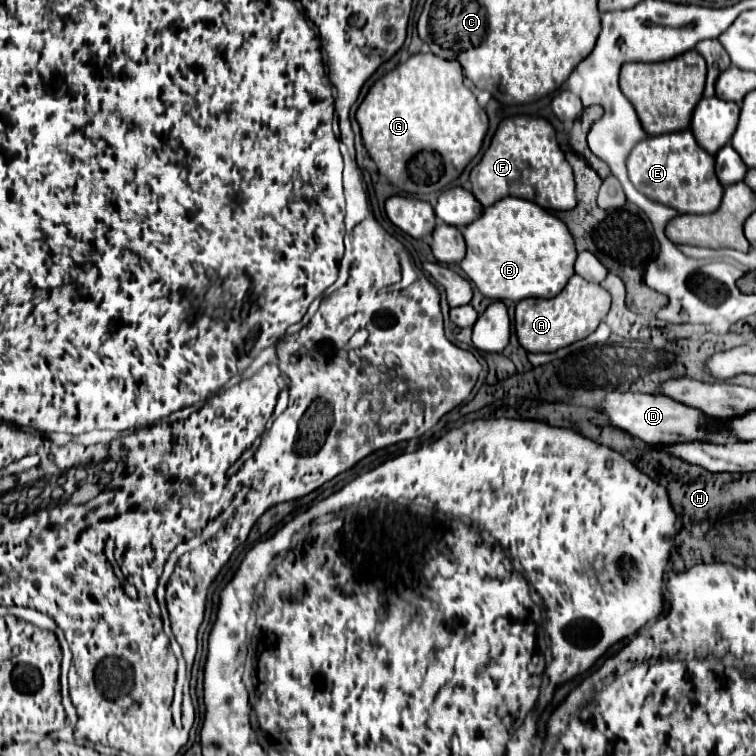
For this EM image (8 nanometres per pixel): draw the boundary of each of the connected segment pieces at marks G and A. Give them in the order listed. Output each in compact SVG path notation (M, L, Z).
M416 53L380 77L356 113L368 155L392 185L406 193L426 195L446 189L478 155L488 131L486 111L464 85L456 61Z
M580 275L570 277L566 287L552 299L524 299L516 305L516 335L520 345L530 353L552 353L586 339L596 331L610 309L610 295L598 283L584 281Z

